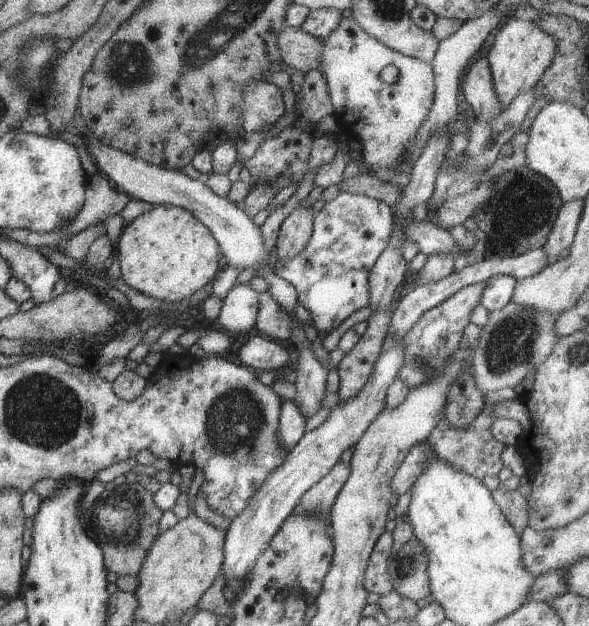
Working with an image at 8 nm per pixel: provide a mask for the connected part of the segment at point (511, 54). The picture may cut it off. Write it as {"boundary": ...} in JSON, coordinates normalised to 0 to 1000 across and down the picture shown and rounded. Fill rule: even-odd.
{"boundary":[[[866,27],[839,62],[827,96],[834,107],[834,125],[844,160],[856,177],[879,150],[902,147],[920,118],[939,96],[946,72],[942,62],[915,45],[907,34],[888,34]]]}

